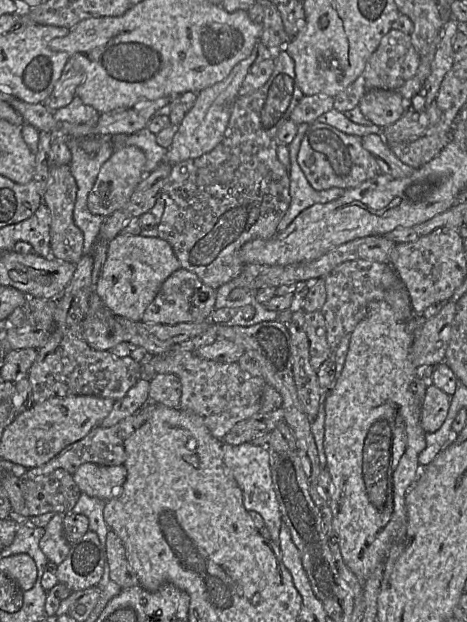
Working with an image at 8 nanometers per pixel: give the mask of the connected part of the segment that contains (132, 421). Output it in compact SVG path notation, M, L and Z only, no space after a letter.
M148 400L148 403L134 414L124 418L115 425L110 427L98 425L94 427L85 437L64 448L47 463L32 469L27 469L22 478L24 480L31 480L39 476L50 474L56 469L64 469L73 475L78 467L84 463L95 463L102 466L123 465L126 460L124 448L125 440L151 417L154 404L158 404L158 402Z

